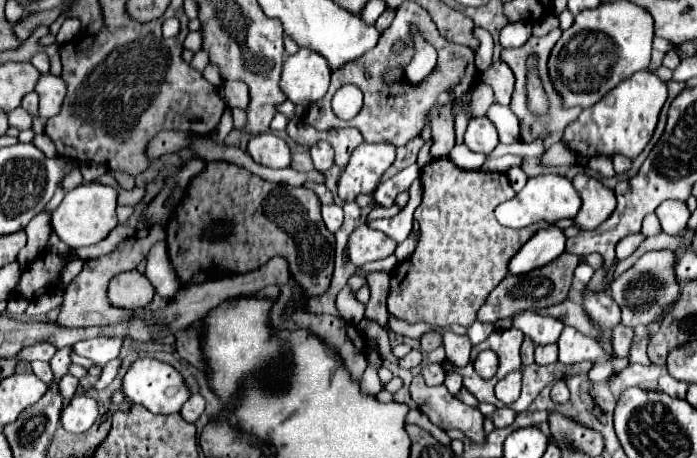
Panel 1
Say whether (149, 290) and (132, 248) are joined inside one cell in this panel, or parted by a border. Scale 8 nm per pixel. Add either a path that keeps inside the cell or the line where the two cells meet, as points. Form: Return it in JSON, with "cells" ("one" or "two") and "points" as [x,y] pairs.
{"cells":"two","points":[[136,270],[124,272],[111,279],[108,296],[111,303],[115,304],[115,307],[138,313]]}

